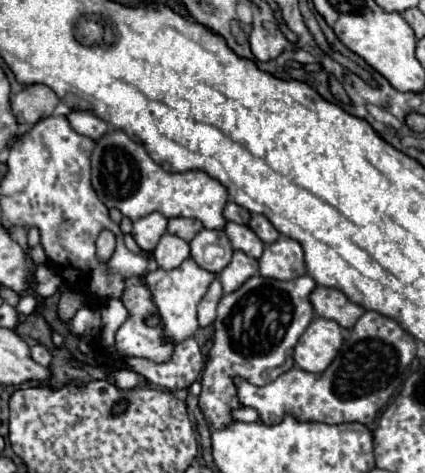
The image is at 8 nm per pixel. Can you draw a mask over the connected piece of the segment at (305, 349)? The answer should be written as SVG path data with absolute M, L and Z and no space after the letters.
M315 318L301 334L295 346L293 360L301 370L321 374L321 370L325 370L337 356L341 344L341 326L327 318Z

